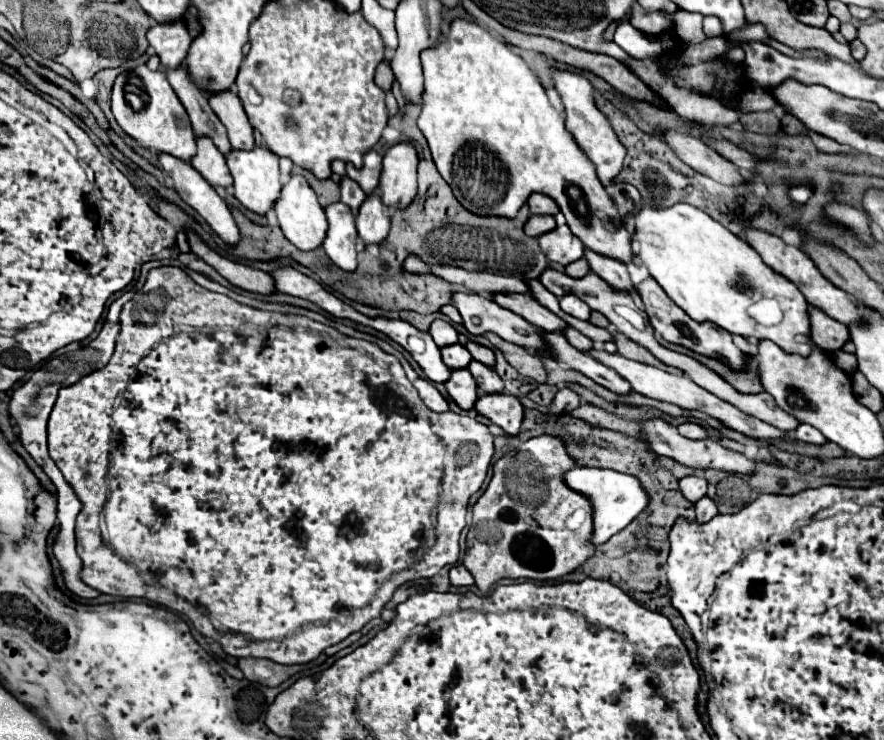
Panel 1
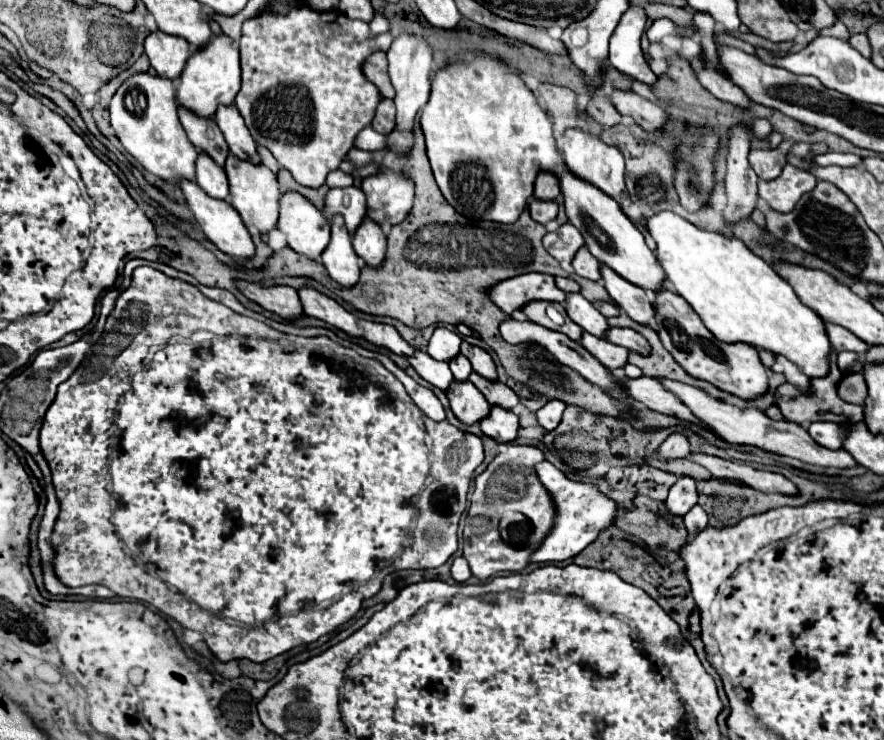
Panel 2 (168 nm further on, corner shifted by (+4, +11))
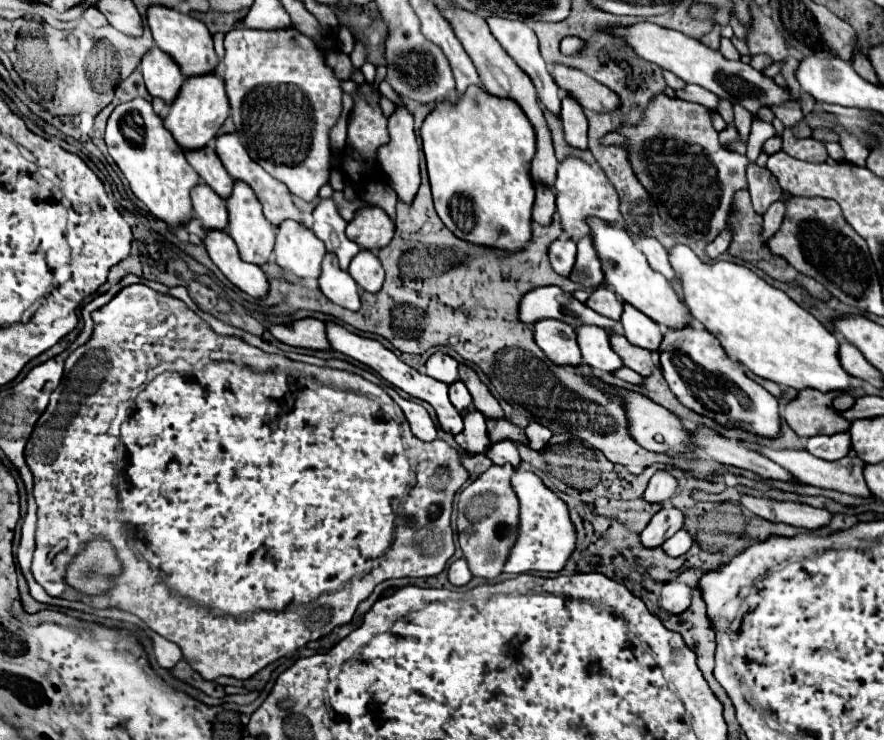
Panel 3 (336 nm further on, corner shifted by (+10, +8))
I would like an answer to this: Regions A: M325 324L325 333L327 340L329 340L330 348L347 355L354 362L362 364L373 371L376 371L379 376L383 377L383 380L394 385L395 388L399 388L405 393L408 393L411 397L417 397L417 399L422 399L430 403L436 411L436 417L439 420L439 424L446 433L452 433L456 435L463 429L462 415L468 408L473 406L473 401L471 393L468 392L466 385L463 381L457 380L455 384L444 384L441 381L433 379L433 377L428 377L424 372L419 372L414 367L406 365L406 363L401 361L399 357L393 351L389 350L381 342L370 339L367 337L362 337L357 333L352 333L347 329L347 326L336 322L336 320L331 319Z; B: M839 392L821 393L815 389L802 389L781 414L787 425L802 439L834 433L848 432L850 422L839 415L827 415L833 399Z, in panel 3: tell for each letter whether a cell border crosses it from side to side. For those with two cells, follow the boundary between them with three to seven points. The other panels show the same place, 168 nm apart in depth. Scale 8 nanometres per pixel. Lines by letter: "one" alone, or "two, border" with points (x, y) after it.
A: two, border (448, 386), (447, 395), (450, 403), (461, 415)
B: one

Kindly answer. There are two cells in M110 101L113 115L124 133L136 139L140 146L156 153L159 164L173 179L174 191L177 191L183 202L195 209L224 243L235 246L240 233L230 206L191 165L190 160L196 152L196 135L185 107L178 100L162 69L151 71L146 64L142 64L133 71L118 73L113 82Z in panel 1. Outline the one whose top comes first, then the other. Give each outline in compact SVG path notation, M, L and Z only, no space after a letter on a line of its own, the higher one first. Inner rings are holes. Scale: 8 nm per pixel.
M145 64L133 71L118 73L110 96L111 110L124 133L136 139L140 146L154 153L170 153L183 161L190 161L196 152L196 135L185 107L178 100L162 69L151 71Z
M158 152L156 156L162 169L173 179L174 191L177 191L176 193L181 196L183 202L185 201L193 210L195 209L224 243L235 246L240 239L239 228L232 217L230 206L219 197L215 188L212 188L211 184L201 176L201 173L194 169L190 161L183 161L179 157L164 152Z

